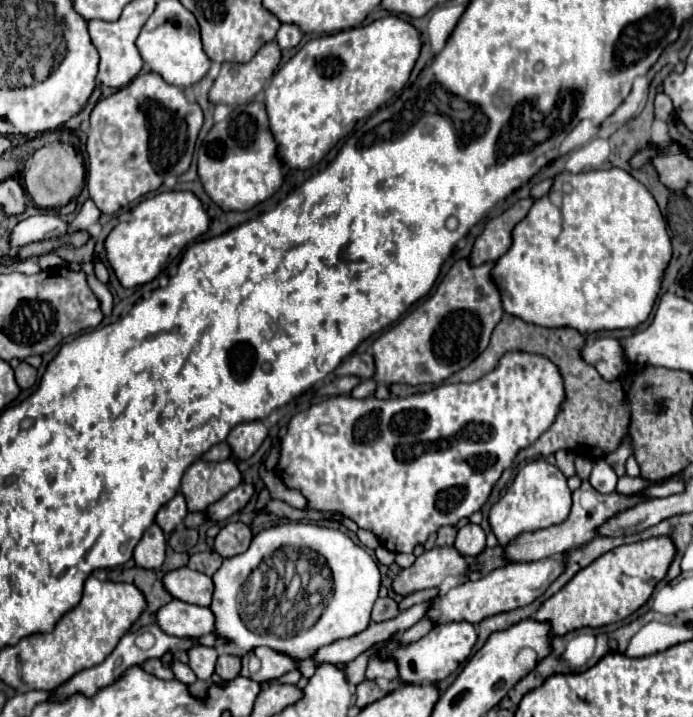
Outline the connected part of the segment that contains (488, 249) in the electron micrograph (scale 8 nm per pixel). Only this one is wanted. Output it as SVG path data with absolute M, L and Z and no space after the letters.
M534 197L520 199L500 217L494 217L492 221L488 221L486 229L474 243L470 263L480 265L486 261L498 261L512 245L512 229L528 215L534 201L536 201Z

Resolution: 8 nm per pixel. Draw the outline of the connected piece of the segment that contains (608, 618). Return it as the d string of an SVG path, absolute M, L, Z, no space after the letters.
M668 537L620 545L592 561L592 565L580 569L580 573L576 573L558 593L540 605L532 619L548 623L550 637L566 635L580 627L604 627L622 621L650 599L654 585L664 579L674 553L676 547Z

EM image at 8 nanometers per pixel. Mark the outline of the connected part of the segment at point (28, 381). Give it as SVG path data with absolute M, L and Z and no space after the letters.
M22 361L16 367L16 383L20 385L20 389L30 389L36 383L36 377L38 377L38 373L36 373L36 369L32 365Z

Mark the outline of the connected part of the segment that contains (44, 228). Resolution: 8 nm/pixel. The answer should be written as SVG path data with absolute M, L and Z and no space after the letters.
M40 213L34 217L28 217L24 221L20 221L14 229L12 229L12 247L22 247L34 241L44 241L44 239L52 239L56 235L62 235L66 231L70 231L72 225L70 221L62 221L58 215L52 213Z

